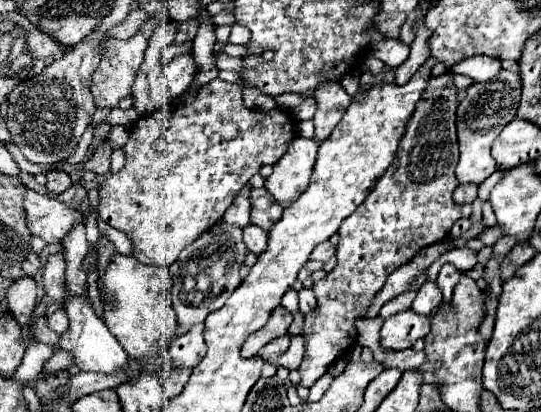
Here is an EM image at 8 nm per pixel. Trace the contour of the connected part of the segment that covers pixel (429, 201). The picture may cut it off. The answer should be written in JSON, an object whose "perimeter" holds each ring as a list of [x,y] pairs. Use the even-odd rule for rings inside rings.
{"perimeter":[[[446,71],[442,75],[430,75],[426,89],[422,91],[422,99],[418,101],[412,119],[406,125],[406,131],[398,143],[396,157],[386,173],[378,179],[374,189],[368,193],[364,203],[342,221],[338,235],[340,243],[336,247],[336,267],[320,281],[314,281],[312,291],[318,299],[318,309],[312,315],[306,315],[304,335],[306,335],[306,353],[298,367],[300,385],[312,387],[326,371],[328,365],[342,357],[356,341],[354,321],[364,317],[366,307],[372,303],[374,295],[382,289],[386,277],[400,265],[408,263],[420,249],[442,241],[454,221],[460,219],[460,205],[452,201],[452,191],[458,181],[454,175],[458,163],[458,141],[456,141],[456,109],[458,109],[458,91],[454,87],[454,71]]]}

